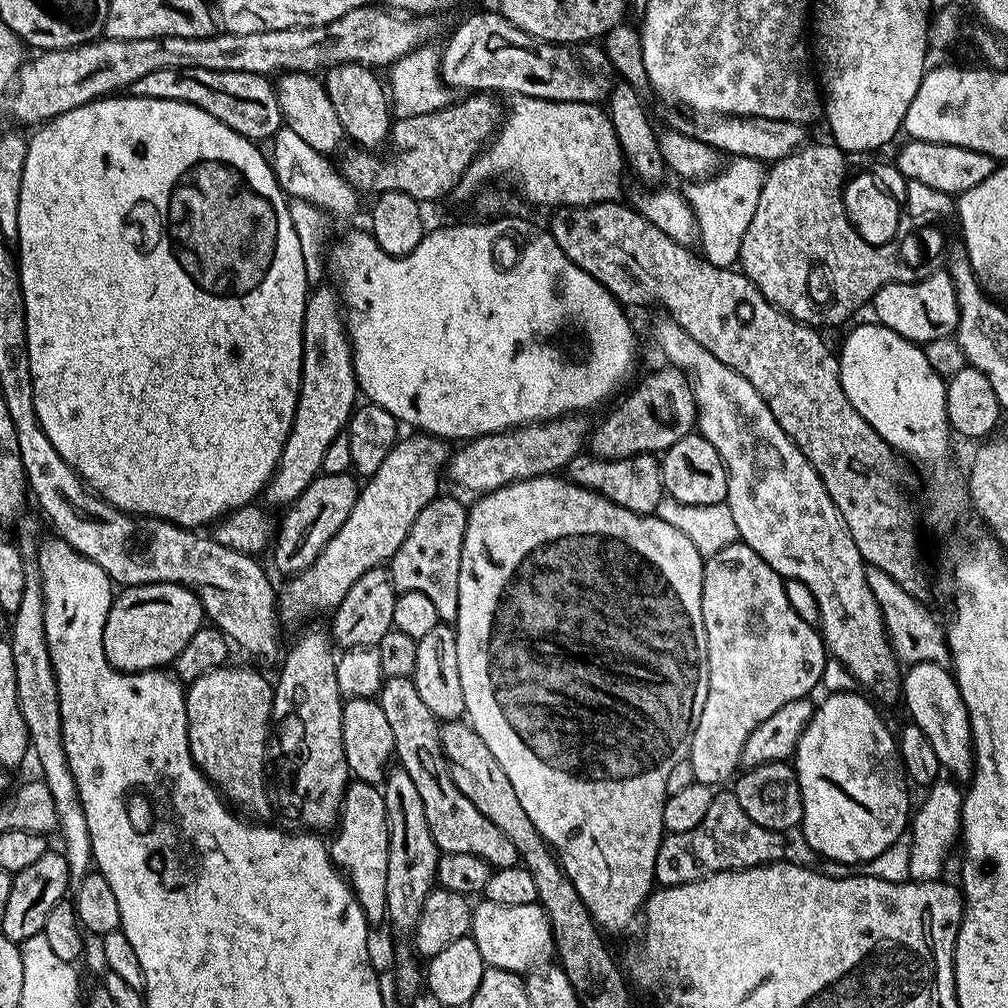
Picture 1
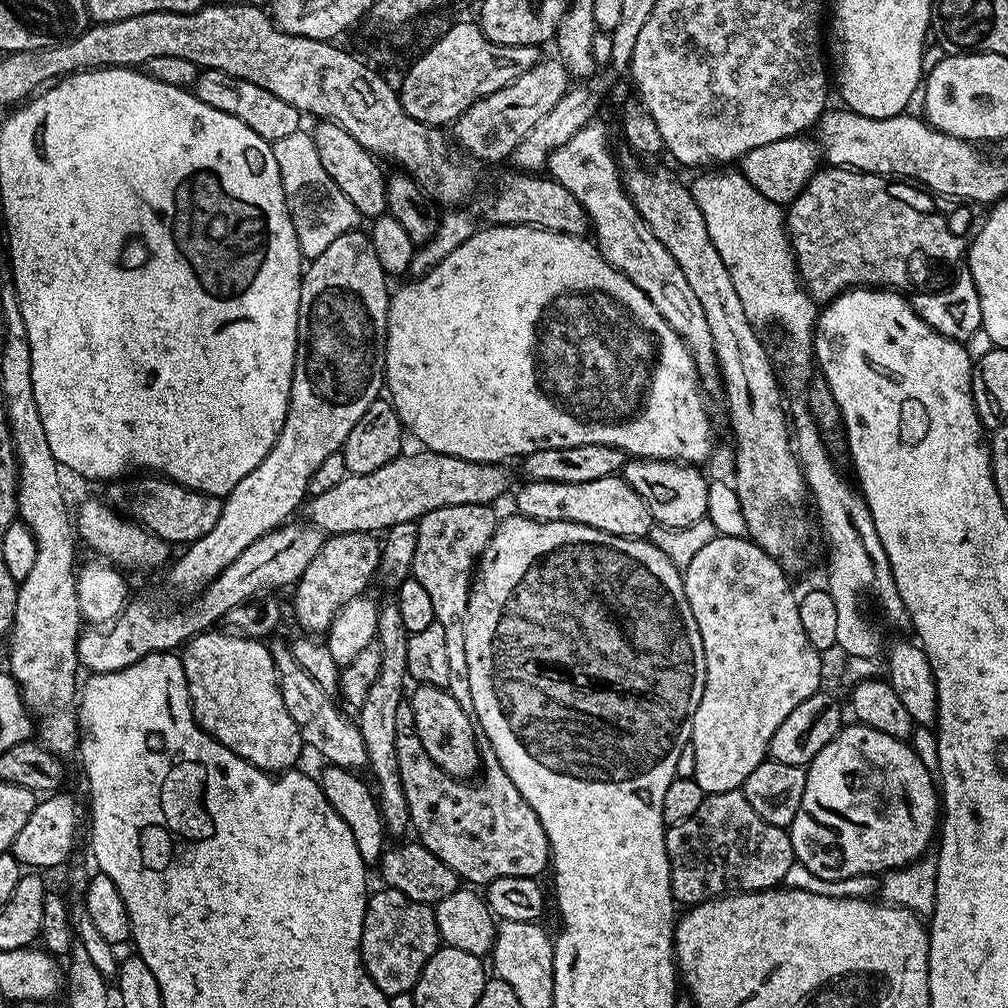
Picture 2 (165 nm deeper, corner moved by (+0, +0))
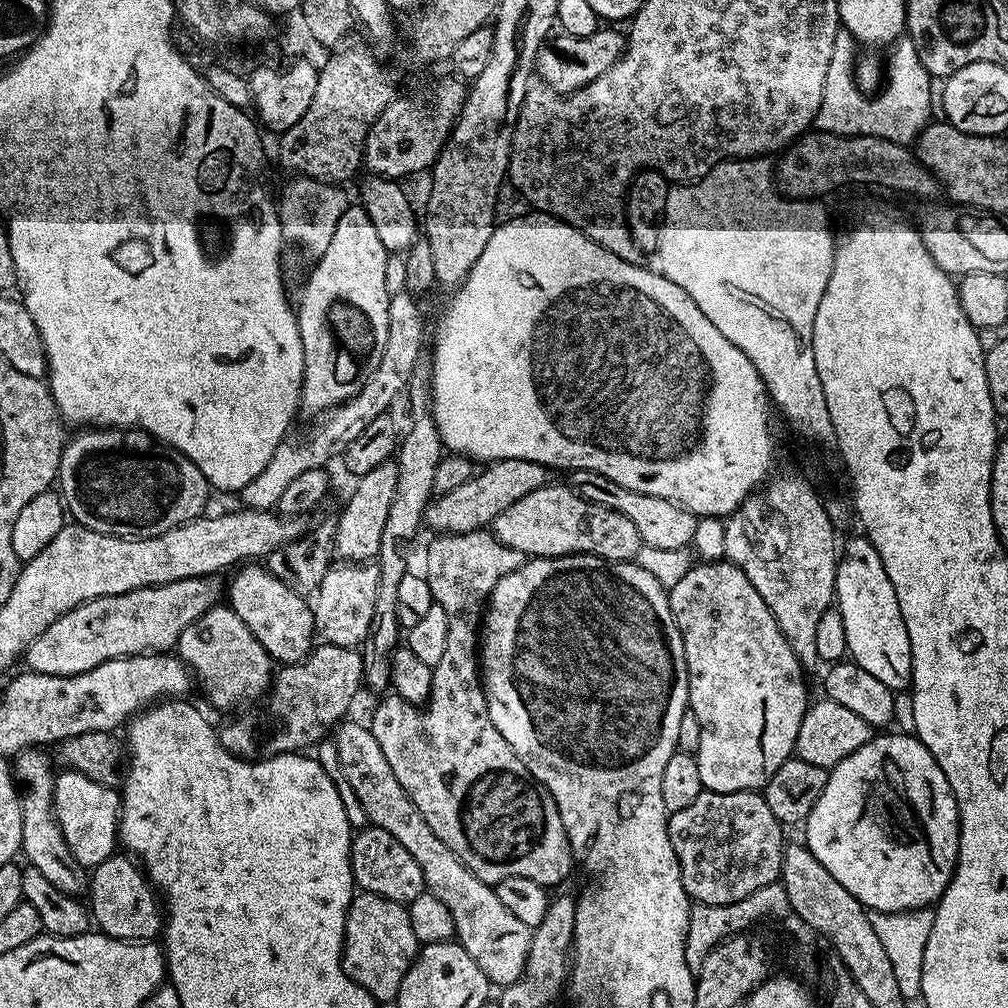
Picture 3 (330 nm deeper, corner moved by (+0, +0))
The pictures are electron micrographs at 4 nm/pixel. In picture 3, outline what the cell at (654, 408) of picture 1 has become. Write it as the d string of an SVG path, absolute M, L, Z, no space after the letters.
M506 458L491 461L487 466L471 475L460 486L442 496L437 496L429 503L424 512L423 523L433 528L436 534L453 532L478 532L487 529L502 514L502 510L510 510L518 498L526 498L526 494L534 494L534 490L545 488L550 483L550 469L544 464Z

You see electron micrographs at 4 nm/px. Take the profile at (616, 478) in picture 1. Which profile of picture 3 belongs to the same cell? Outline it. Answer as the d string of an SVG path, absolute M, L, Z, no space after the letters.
M556 482L534 490L534 494L526 494L526 498L518 498L510 510L498 514L490 528L503 544L523 552L528 558L590 554L607 560L635 561L642 546L638 529L626 514L598 506L576 495L571 487L564 485L563 488Z

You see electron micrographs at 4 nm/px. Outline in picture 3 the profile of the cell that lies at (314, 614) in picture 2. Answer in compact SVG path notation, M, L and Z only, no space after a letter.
M392 460L374 466L370 474L355 481L356 489L348 500L348 505L341 510L336 520L336 543L334 552L344 562L372 562L379 557L382 546L382 530L386 518L390 515L390 502L398 490L398 470Z

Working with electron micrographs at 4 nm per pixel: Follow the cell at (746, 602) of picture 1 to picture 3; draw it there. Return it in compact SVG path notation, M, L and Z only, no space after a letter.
M727 559L693 563L686 578L682 578L678 586L668 589L668 601L672 616L676 619L678 630L682 634L682 646L688 667L688 707L694 712L694 718L698 718L698 726L702 726L702 742L698 742L695 758L698 762L698 774L702 774L705 789L710 792L751 792L763 789L774 774L774 770L778 770L778 766L782 766L782 762L786 762L795 753L798 726L810 707L808 688L804 685L805 669L794 654L794 650L790 650L790 642L786 642L774 614L770 614L770 606L762 602L762 594L758 594L758 590L750 586L750 578L742 574L740 567L728 563Z

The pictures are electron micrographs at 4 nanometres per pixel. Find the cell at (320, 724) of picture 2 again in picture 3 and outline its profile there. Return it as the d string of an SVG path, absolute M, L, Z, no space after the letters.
M344 722L335 729L334 739L338 750L338 766L342 766L342 774L358 802L362 802L362 810L366 810L368 824L386 830L386 834L394 834L402 846L418 862L422 868L424 887L450 910L450 918L454 918L456 927L455 939L478 962L478 966L486 973L493 985L507 986L522 974L526 966L526 958L530 954L532 929L514 918L502 902L498 902L498 894L493 885L479 880L466 865L460 861L426 826L426 818L418 814L414 802L398 786L398 778L394 778L394 770L390 770L390 762L386 762L386 754L382 754L382 746L378 746L378 738L374 738L371 727Z

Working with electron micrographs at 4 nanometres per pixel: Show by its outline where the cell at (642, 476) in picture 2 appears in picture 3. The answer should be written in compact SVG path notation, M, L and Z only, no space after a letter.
M576 470L571 476L570 487L576 495L598 506L606 506L618 514L626 514L626 518L630 518L630 522L634 522L634 526L638 529L641 545L658 546L658 550L678 550L691 545L696 533L697 517L687 512L685 508L679 508L677 504L666 498L654 498L638 494L634 490L626 490L626 486L618 486L618 482L610 482L610 478L597 472Z

